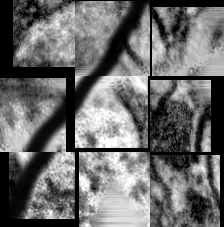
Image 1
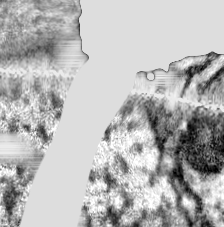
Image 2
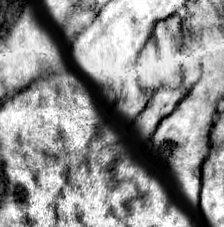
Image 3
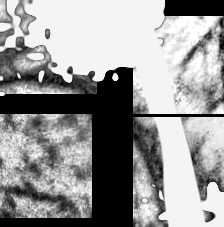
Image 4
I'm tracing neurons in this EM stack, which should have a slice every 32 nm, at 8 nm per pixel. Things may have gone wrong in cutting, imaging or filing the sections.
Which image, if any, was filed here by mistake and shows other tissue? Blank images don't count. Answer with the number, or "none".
none

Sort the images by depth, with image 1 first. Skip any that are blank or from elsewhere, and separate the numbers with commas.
1, 2, 3, 4

